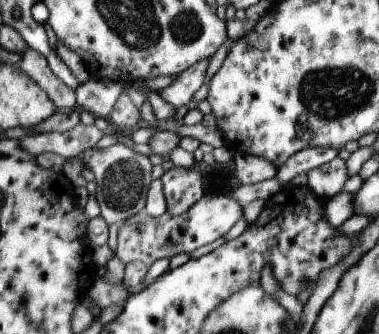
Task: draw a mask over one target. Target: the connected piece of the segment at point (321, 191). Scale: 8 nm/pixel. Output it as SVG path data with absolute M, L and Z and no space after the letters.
M339 156L332 159L330 162L320 165L306 173L308 186L317 194L319 200L324 202L328 200L332 195L336 194L341 190L342 185L348 177L344 173L344 160L340 159Z

